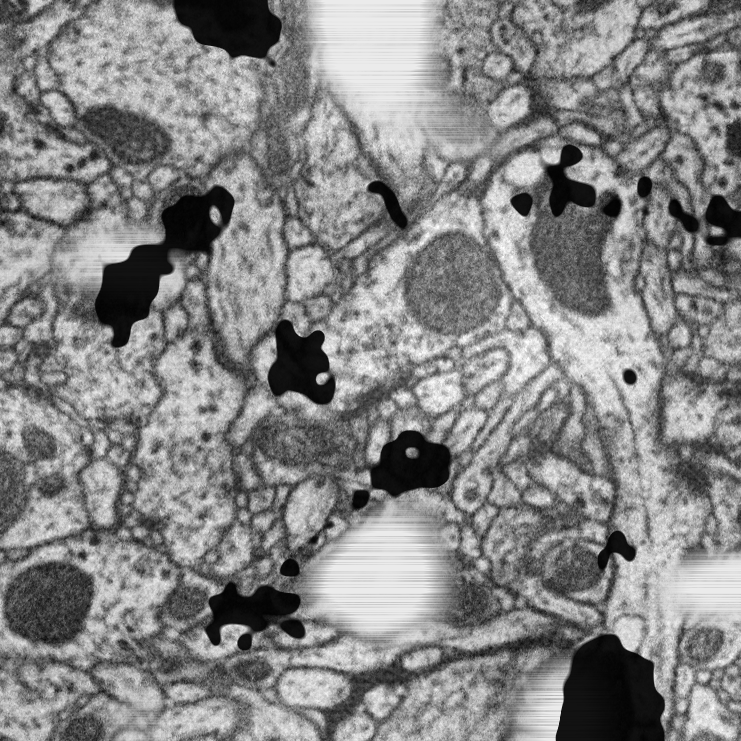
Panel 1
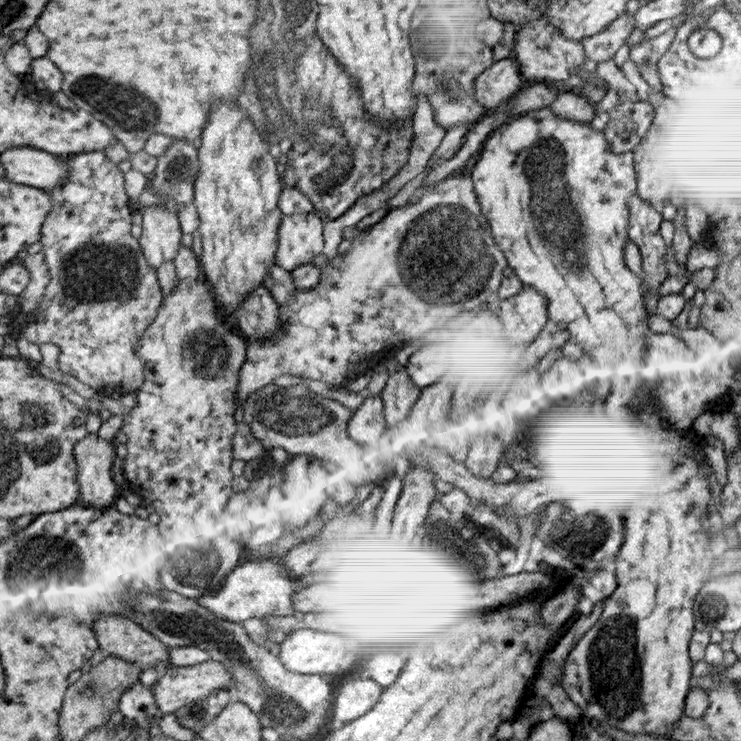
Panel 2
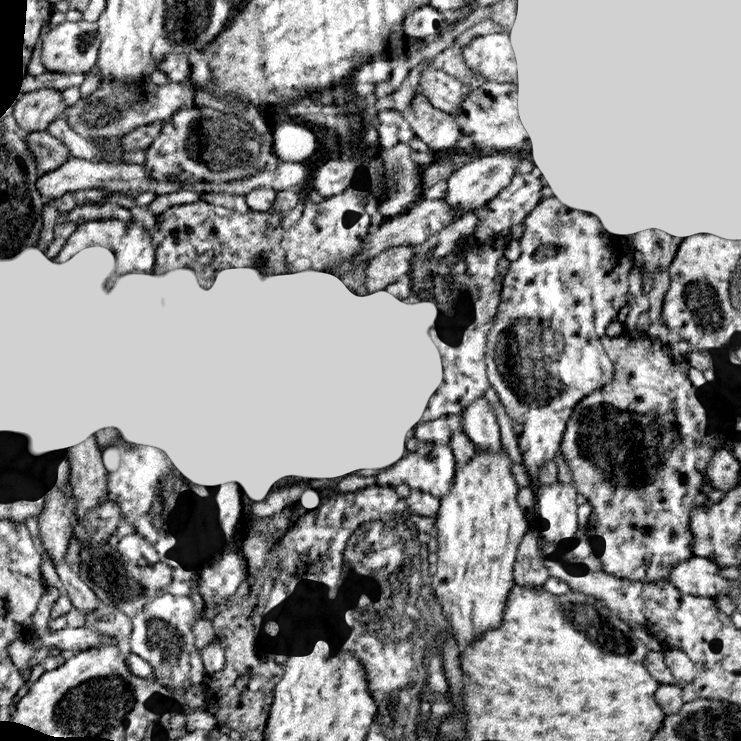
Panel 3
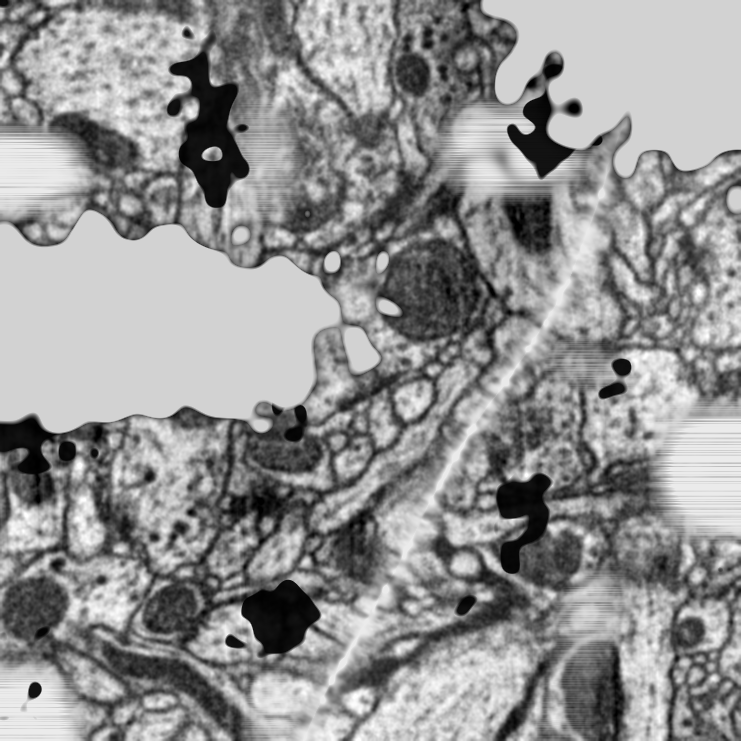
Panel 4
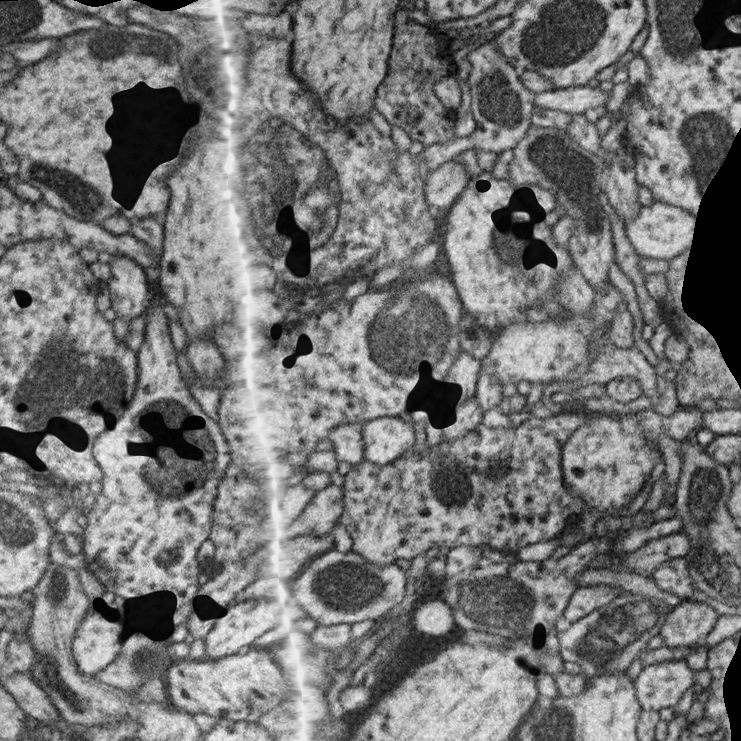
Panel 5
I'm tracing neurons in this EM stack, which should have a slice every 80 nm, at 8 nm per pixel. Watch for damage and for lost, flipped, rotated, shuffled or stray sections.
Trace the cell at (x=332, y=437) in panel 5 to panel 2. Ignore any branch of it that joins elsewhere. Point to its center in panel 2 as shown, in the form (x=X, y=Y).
(x=401, y=395)

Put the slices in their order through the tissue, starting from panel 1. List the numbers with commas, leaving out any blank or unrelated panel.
1, 2, 4, 3, 5

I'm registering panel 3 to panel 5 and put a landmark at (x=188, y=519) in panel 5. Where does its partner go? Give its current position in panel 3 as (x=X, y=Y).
(x=523, y=286)

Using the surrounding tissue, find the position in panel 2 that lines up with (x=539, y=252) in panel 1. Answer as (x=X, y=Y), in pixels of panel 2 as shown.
(x=530, y=221)

